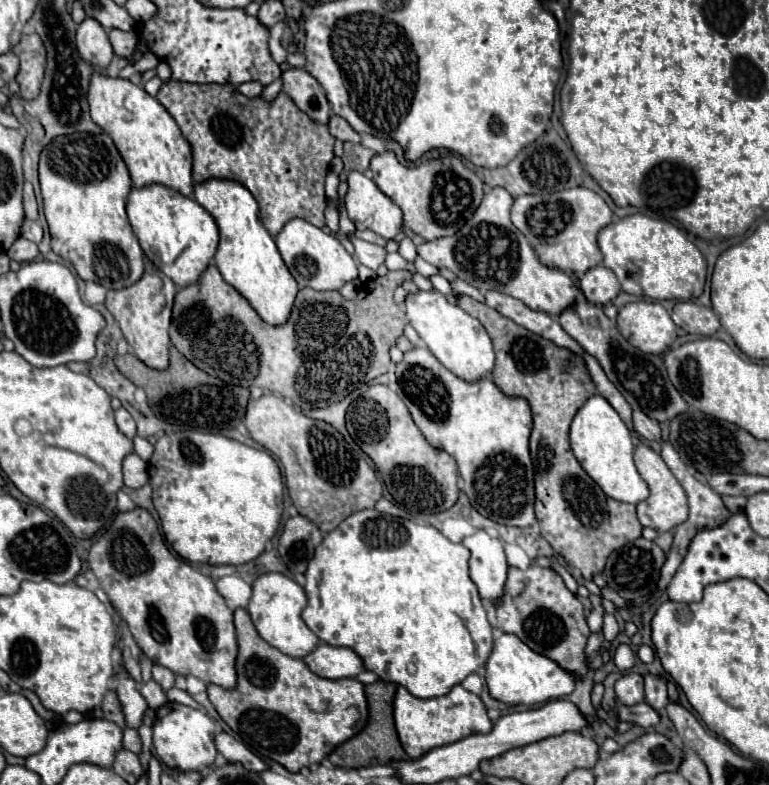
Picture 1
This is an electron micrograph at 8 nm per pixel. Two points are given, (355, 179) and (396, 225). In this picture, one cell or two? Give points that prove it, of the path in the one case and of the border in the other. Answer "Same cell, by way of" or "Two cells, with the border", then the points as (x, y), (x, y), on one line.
Same cell, by way of (370, 203), (382, 211)

